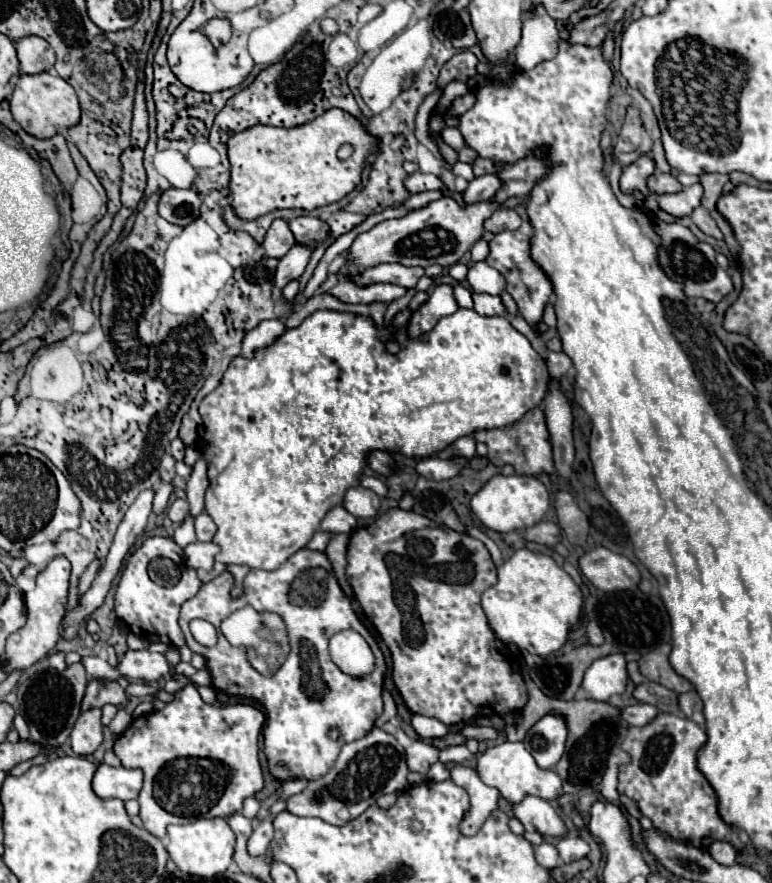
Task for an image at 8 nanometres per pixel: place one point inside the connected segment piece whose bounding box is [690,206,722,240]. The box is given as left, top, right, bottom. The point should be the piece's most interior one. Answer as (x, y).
(700, 217)

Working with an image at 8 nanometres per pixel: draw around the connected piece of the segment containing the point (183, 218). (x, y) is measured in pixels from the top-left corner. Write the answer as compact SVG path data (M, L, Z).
M170 188L160 198L158 214L170 224L184 228L200 216L200 198L196 196L194 190Z

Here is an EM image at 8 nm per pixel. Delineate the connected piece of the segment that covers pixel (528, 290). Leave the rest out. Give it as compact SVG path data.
M518 230L496 234L494 240L490 242L490 254L488 254L486 262L506 278L506 282L508 282L506 290L516 300L518 314L534 328L542 320L544 306L552 294L552 282L548 280L544 270L530 256L530 238L520 234Z

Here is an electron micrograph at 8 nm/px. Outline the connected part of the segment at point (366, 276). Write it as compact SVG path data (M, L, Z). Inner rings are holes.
M378 264L372 268L362 270L358 276L354 276L354 282L366 286L374 282L392 282L404 288L416 288L418 278L424 274L422 268L418 266L398 266L398 264Z

